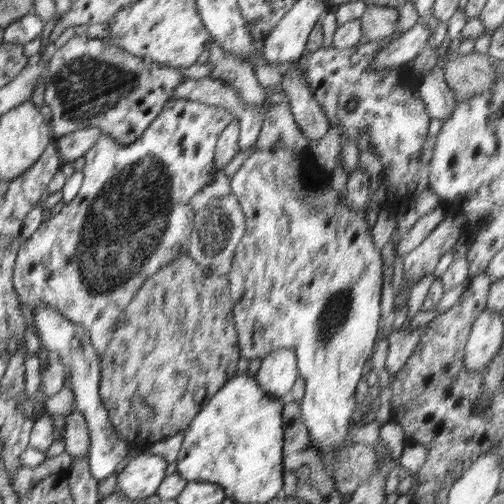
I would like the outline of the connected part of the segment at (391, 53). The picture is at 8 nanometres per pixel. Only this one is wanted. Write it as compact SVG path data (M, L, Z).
M425 21L416 23L374 55L369 71L408 63L427 46L431 34L432 30Z

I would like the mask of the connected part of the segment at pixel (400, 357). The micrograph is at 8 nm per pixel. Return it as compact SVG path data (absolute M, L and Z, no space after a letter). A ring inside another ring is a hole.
M425 326L416 327L412 331L402 328L402 330L393 330L388 335L389 347L385 366L391 379L394 379L397 373L404 368L404 364L411 356L425 330Z

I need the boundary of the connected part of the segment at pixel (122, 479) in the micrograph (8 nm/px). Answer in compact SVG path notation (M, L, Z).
M148 451L134 453L116 477L118 492L130 500L156 495L166 476L167 460Z

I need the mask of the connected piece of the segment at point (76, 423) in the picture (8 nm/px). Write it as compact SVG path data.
M77 409L66 417L66 429L62 434L65 440L65 453L73 460L87 456L90 448L90 435L84 415Z

